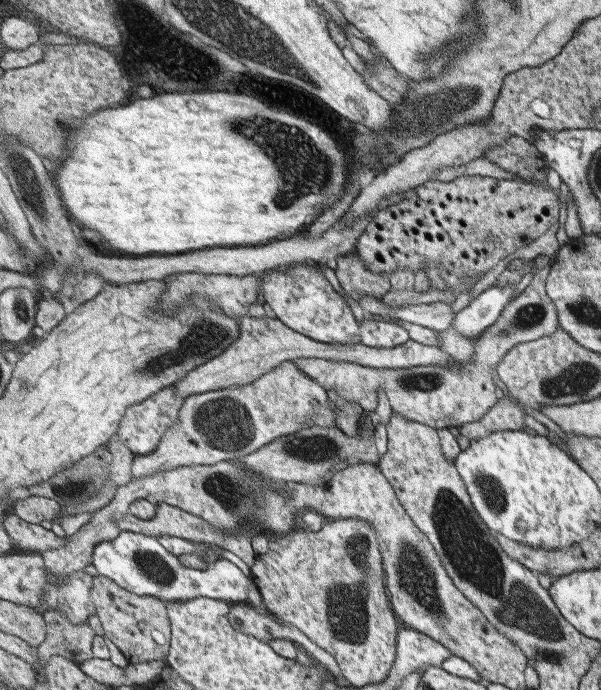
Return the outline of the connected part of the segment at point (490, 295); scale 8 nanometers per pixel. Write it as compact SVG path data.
M513 286L490 287L455 314L451 328L472 340L492 326L516 294Z

